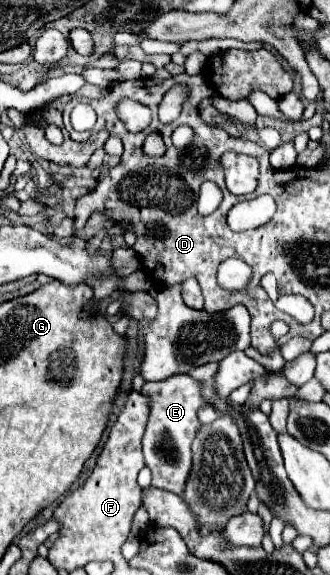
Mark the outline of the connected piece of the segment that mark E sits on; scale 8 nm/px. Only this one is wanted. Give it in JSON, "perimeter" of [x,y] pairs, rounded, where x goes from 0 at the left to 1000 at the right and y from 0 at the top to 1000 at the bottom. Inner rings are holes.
{"perimeter":[[[539,650],[485,664],[442,664],[424,678],[455,692],[455,727],[430,762],[436,800],[461,821],[461,849],[485,849],[521,859],[552,859],[558,842],[582,814],[582,765],[606,744],[594,713],[630,706],[612,696],[612,668],[582,661],[570,650]]]}

